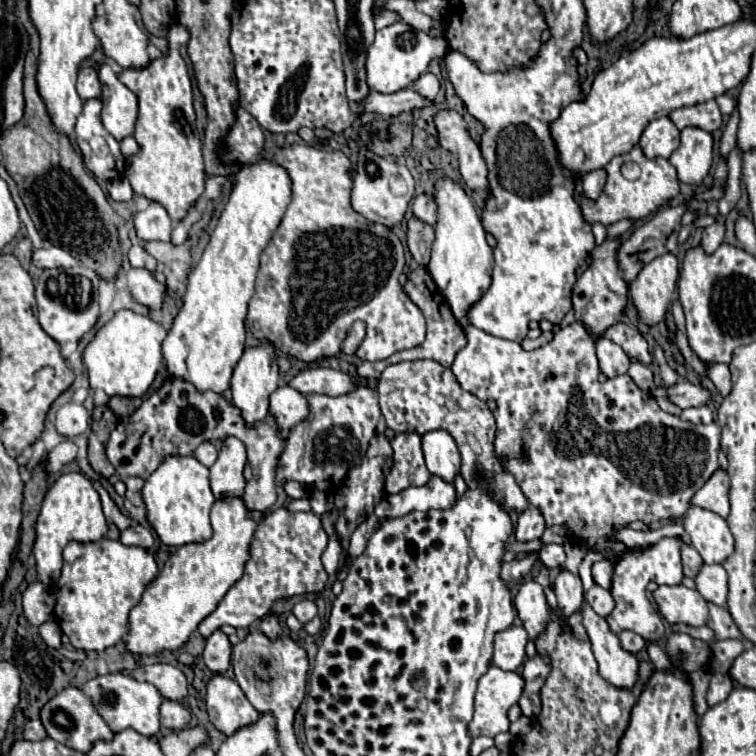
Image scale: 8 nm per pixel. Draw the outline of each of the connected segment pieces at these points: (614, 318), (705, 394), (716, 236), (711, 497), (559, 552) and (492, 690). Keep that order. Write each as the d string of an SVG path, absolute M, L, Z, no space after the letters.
M606 238L600 246L596 246L590 254L588 268L580 274L572 288L572 308L576 322L590 328L590 334L594 340L602 338L606 330L620 322L622 314L628 308L628 282L624 280L624 274L620 274L616 250L620 250L622 240L620 238Z
M688 380L678 382L676 386L668 388L668 396L674 404L678 404L680 408L690 408L690 406L706 406L712 402L712 394L710 390L706 390L704 386L696 386Z
M714 222L712 226L704 228L702 232L702 240L700 240L700 246L704 248L706 254L712 254L724 240L724 226L720 222Z
M720 468L706 484L702 490L698 490L692 498L694 506L706 508L710 512L716 512L718 516L726 518L730 514L730 498L728 498L728 490L730 490L730 478L728 474Z
M548 544L540 550L540 560L546 568L562 568L566 560L564 548L560 544Z
M490 666L478 680L478 692L474 700L474 718L468 724L472 736L496 736L508 732L508 710L514 706L524 690L524 678L518 672L504 672L498 666Z

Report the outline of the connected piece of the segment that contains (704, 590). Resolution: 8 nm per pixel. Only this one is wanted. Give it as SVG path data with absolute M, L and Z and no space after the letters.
M704 564L700 574L696 576L696 588L708 602L716 606L726 606L728 576L724 574L724 568L720 564L714 566Z

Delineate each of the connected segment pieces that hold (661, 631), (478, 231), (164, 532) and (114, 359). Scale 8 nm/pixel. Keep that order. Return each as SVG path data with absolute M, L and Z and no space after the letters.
M662 538L656 544L650 544L646 548L634 548L626 550L618 560L614 562L614 576L612 576L612 598L614 598L614 610L606 616L606 622L610 624L610 630L614 634L620 634L622 630L632 630L640 634L646 642L658 642L666 636L664 620L658 612L648 612L648 596L644 594L648 582L656 584L668 584L676 586L682 584L684 572L682 572L682 556L680 550L686 544L686 538Z
M442 176L434 184L434 200L438 206L438 222L436 222L436 238L432 244L432 260L428 264L428 272L440 288L442 296L448 300L454 316L466 328L466 310L474 304L490 286L490 274L494 266L492 248L486 242L486 232L474 208L474 202L466 196L460 182L454 178Z
M168 456L156 472L150 474L142 488L146 504L146 518L150 528L166 546L184 546L192 542L206 542L212 536L210 510L214 494L208 484L208 468L194 456Z
M120 310L114 314L104 328L98 330L94 340L84 350L84 366L88 370L90 388L104 390L110 398L140 398L152 386L160 366L162 366L162 340L166 330L148 316L138 316L130 310Z

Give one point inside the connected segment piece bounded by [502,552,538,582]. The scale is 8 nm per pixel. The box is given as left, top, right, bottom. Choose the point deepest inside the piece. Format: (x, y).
(514, 570)

